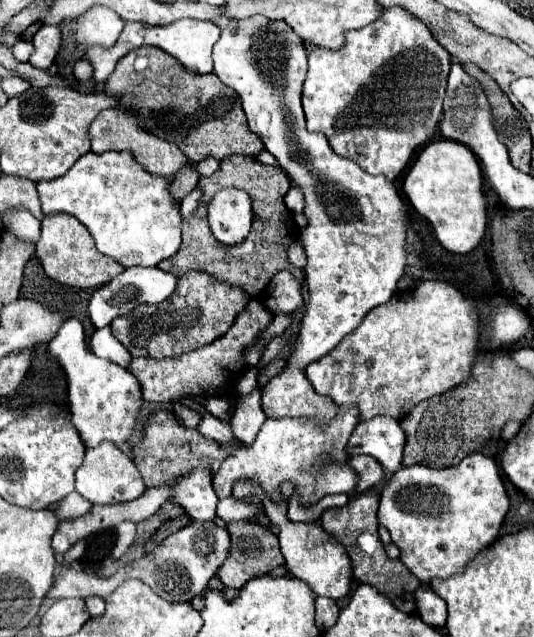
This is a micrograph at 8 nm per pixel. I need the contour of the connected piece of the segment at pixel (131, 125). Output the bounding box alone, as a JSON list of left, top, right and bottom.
[88,107,220,181]

